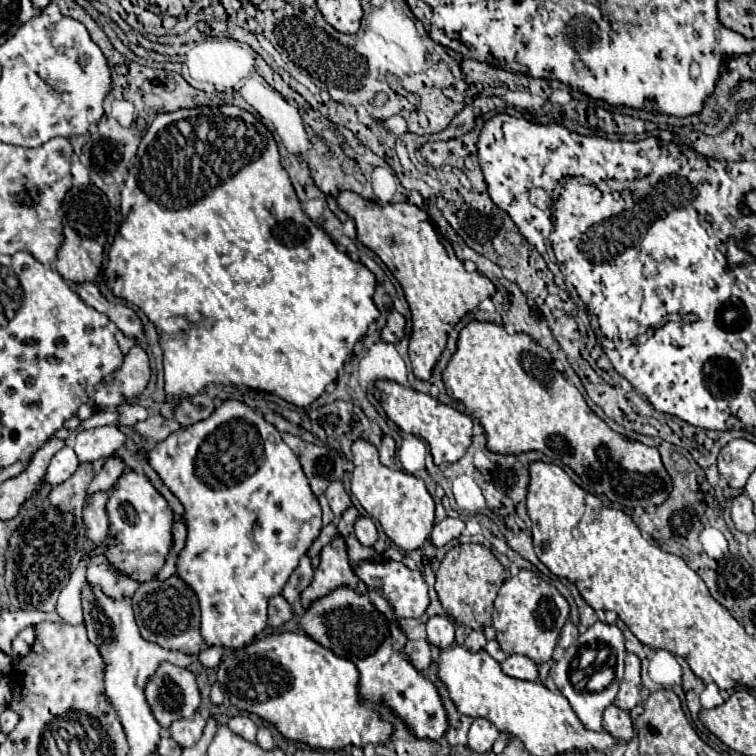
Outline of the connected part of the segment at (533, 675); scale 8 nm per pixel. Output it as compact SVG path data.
M509 655L503 663L501 669L515 677L515 679L527 679L527 681L537 681L537 665L525 657L525 655Z

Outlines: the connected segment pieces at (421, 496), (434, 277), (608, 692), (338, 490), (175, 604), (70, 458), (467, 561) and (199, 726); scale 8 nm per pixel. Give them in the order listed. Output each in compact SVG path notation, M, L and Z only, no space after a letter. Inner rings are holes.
M357 439L351 445L353 453L353 473L351 473L351 493L359 499L361 507L375 517L385 535L403 551L413 551L423 545L433 529L435 503L429 495L423 479L417 479L405 471L393 471L379 461L379 451L373 443L365 439Z
M351 191L339 193L337 203L357 223L357 239L371 249L401 283L413 317L413 333L409 341L413 373L415 377L427 381L447 345L449 331L467 313L477 309L483 299L493 297L495 285L477 271L465 271L463 263L455 257L453 247L439 237L425 209L409 203L381 207L379 203L367 201Z
M593 623L585 633L579 635L577 645L569 647L565 651L565 657L555 665L555 685L557 689L563 693L563 697L571 703L573 711L577 713L577 717L581 719L581 723L591 729L591 731L603 731L603 711L605 707L609 707L619 691L619 677L615 677L611 681L611 685L599 693L587 691L587 681L589 677L597 671L597 667L603 665L611 665L615 669L615 661L613 659L625 659L625 647L623 647L623 633L617 625L607 625L607 623Z
M333 481L333 483L327 487L325 497L327 497L327 501L329 501L335 517L341 517L343 511L345 511L347 507L351 507L351 499L349 499L347 491L343 489L343 483L341 483L341 481Z
M147 459L143 461L143 473L167 497L169 508L173 511L175 525L173 525L173 549L171 549L163 569L157 573L157 579L165 579L165 581L141 583L139 589L131 597L135 621L137 621L141 637L145 641L151 641L165 649L175 649L175 651L181 651L187 655L197 655L201 649L205 649L205 641L199 635L199 601L197 601L197 595L193 593L193 589L183 579L179 579L175 575L177 557L179 557L181 549L185 547L185 537L187 537L187 525L185 525L185 517L183 517L184 508L173 493L167 489L167 485L161 481L161 477L153 471L153 467L149 465Z
M65 445L65 447L63 447L61 451L57 451L55 457L51 459L43 481L49 483L49 485L59 485L59 483L67 481L67 479L75 473L77 467L79 467L79 461L77 461L77 457L75 457L75 451L73 451L69 445Z
M459 543L451 547L443 557L437 569L435 591L439 595L445 615L455 619L459 625L469 625L475 631L483 631L485 625L491 625L493 601L505 579L507 579L507 571L497 561L491 549L483 545L473 545L473 543L469 545Z
M195 713L193 719L183 717L183 719L173 721L169 727L169 733L181 747L191 747L203 735L203 727L205 727L205 719L199 713Z

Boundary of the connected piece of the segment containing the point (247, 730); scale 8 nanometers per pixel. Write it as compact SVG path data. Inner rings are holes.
M247 715L231 717L231 719L227 721L227 727L229 727L235 735L239 735L239 737L243 737L243 739L247 739L247 741L255 741L257 725L255 725Z

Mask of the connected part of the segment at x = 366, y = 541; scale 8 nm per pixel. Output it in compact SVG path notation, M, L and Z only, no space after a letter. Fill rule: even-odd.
M357 517L355 521L355 537L363 543L363 545L373 545L377 541L377 529L375 529L375 523L369 519L369 517Z

